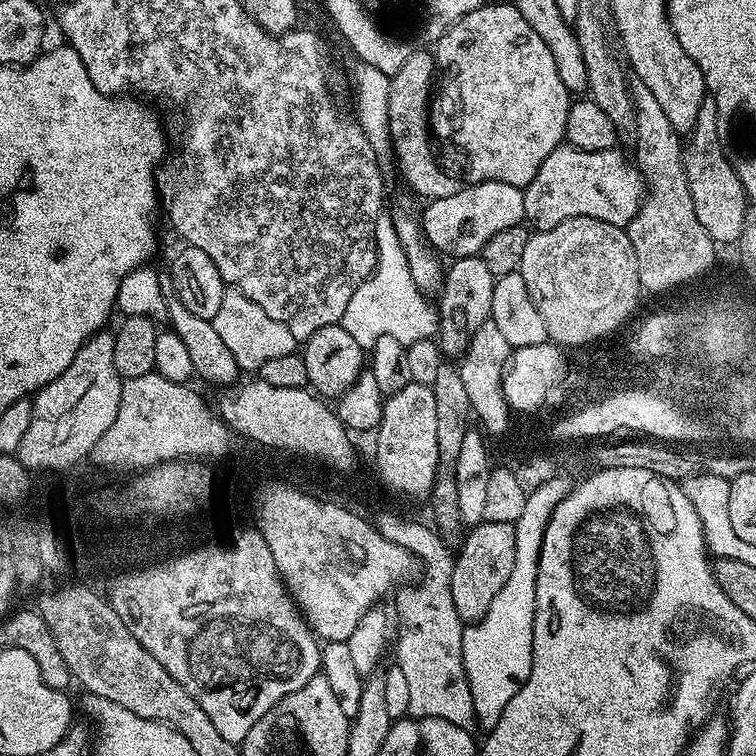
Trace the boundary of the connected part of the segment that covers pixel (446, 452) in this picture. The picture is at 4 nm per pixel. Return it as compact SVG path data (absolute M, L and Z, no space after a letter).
M442 362L438 366L438 378L430 385L434 402L438 405L438 466L435 470L435 482L428 495L432 508L432 522L437 532L446 540L452 540L462 528L458 510L458 490L456 490L456 465L462 445L462 438L473 427L474 413L470 394L466 394L466 385L460 377L460 369L455 363Z

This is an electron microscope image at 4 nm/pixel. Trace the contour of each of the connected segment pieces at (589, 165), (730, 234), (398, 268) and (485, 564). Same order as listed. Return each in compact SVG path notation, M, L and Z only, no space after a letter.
M571 146L555 148L538 166L538 174L523 189L525 196L525 221L535 231L550 230L570 218L598 218L602 222L610 222L614 226L627 229L629 222L638 214L640 204L644 200L646 191L644 179L640 169L631 159L628 160L620 153L619 147L607 148L606 150L578 150Z
M705 98L702 102L698 118L694 122L692 131L687 133L682 151L686 182L690 186L690 198L694 198L694 214L698 214L702 230L706 230L706 234L710 234L710 238L716 241L717 245L735 245L742 234L750 201L744 195L742 182L734 166L728 161L728 153L720 142L718 106L711 98Z
M381 213L375 224L376 271L354 292L341 320L343 328L366 350L370 350L380 337L392 337L405 347L431 339L439 329L435 309L430 308L421 287L414 282L409 260L397 236L394 218Z
M502 522L483 523L473 527L465 538L464 545L455 553L452 561L452 594L454 610L465 622L481 620L494 602L498 590L506 586L506 578L510 578L510 570L514 570L514 534L515 527Z

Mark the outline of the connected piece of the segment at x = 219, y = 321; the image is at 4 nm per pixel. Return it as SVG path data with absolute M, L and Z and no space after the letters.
M228 286L224 289L222 306L218 306L218 314L214 314L212 319L214 330L218 330L218 338L222 338L222 343L226 350L238 362L242 370L259 370L263 364L270 362L270 358L282 358L282 354L290 354L297 351L298 342L294 334L282 322L274 322L258 302L246 298L237 288Z

